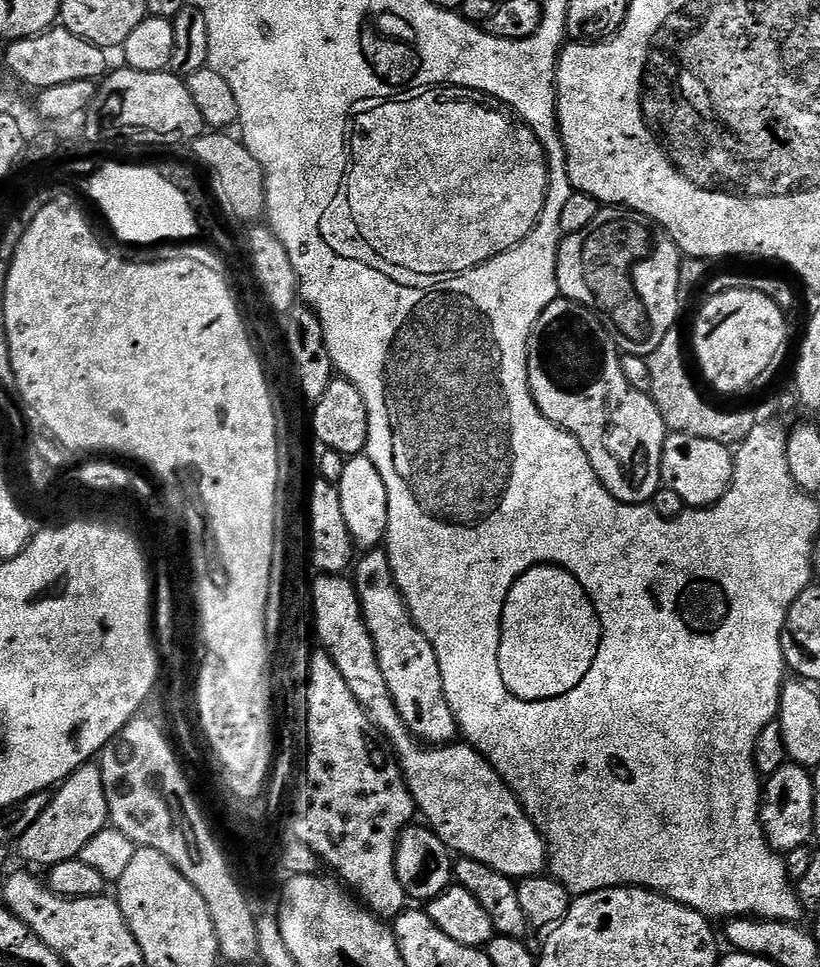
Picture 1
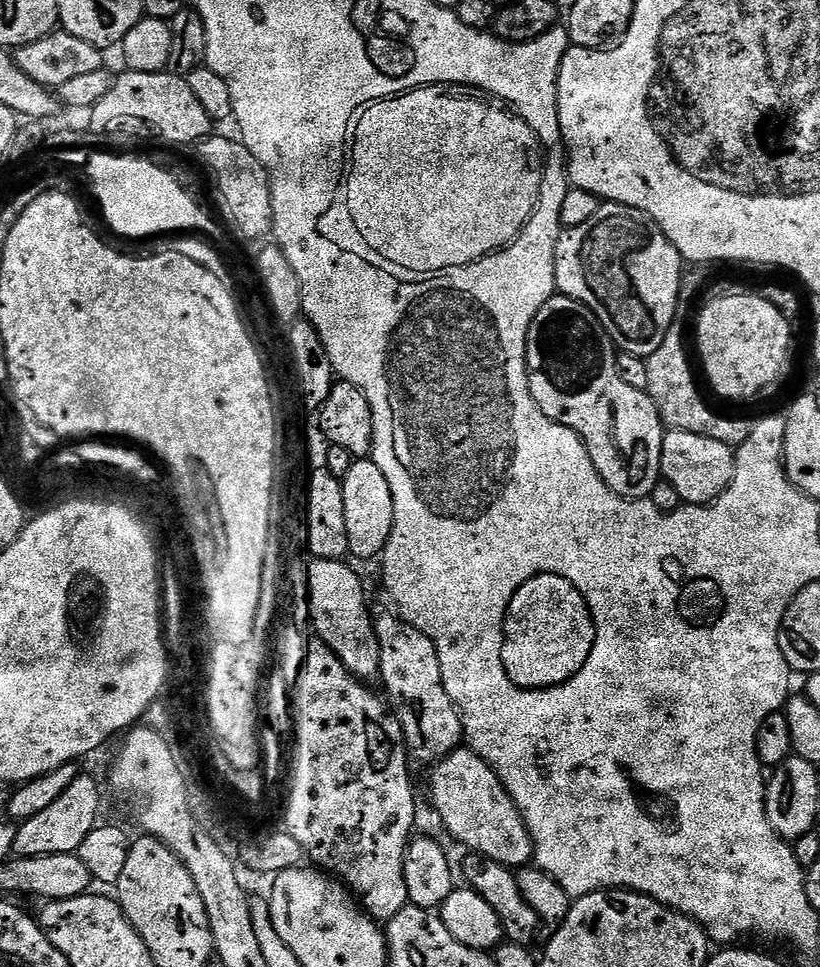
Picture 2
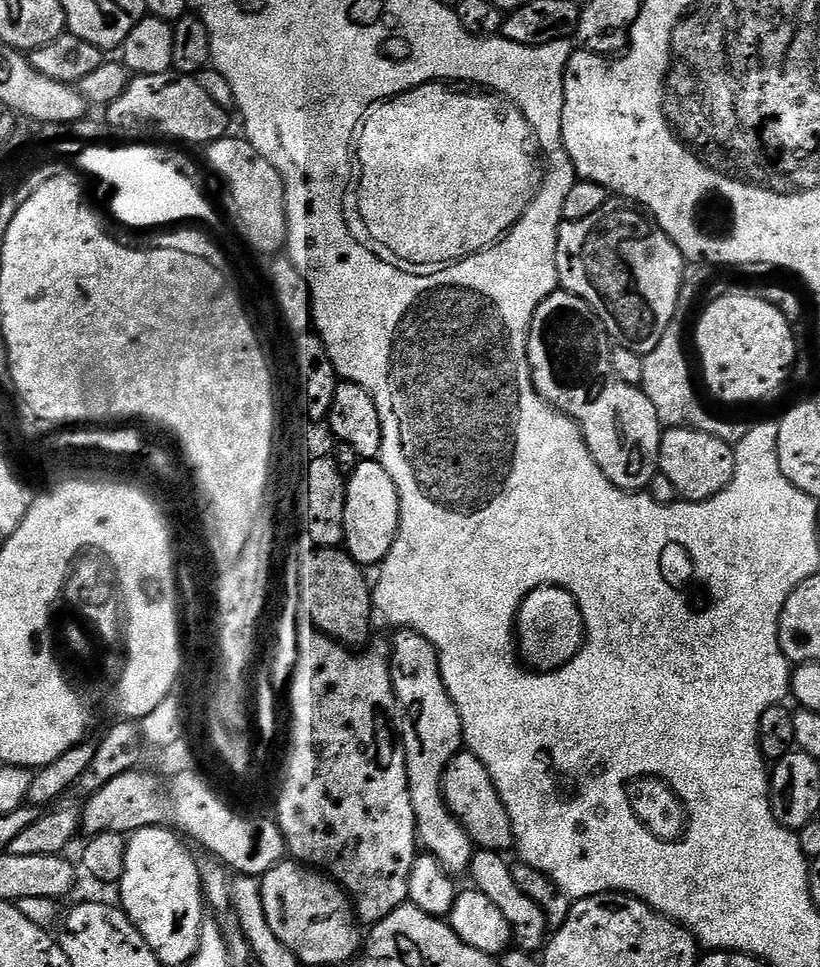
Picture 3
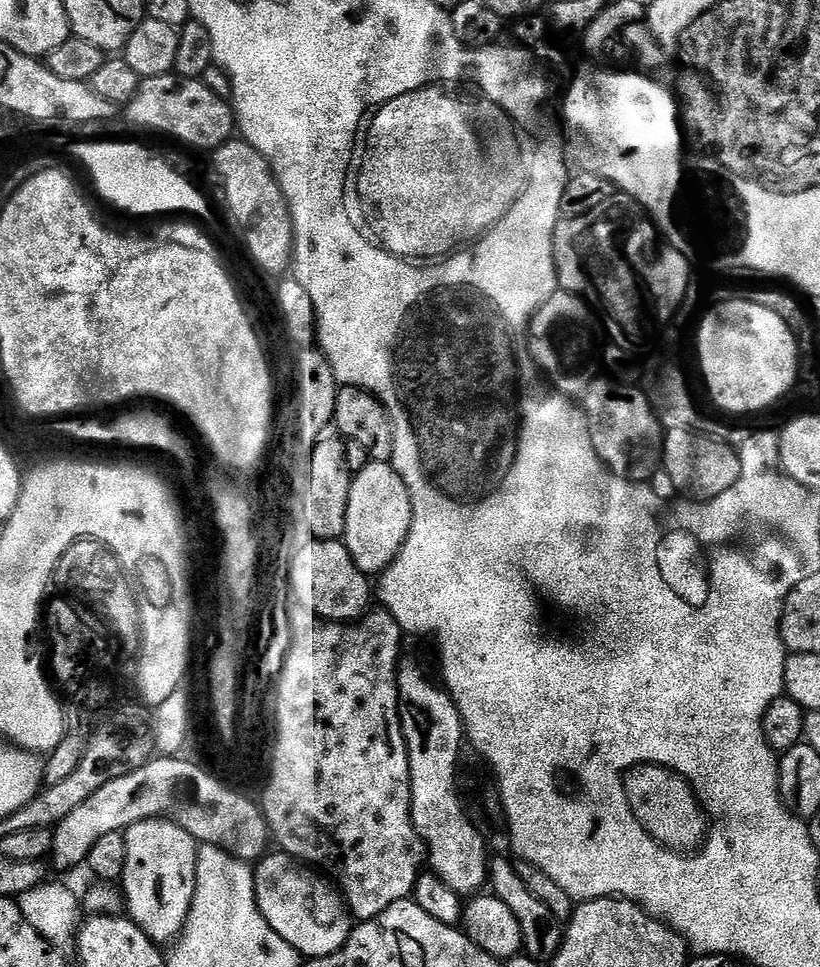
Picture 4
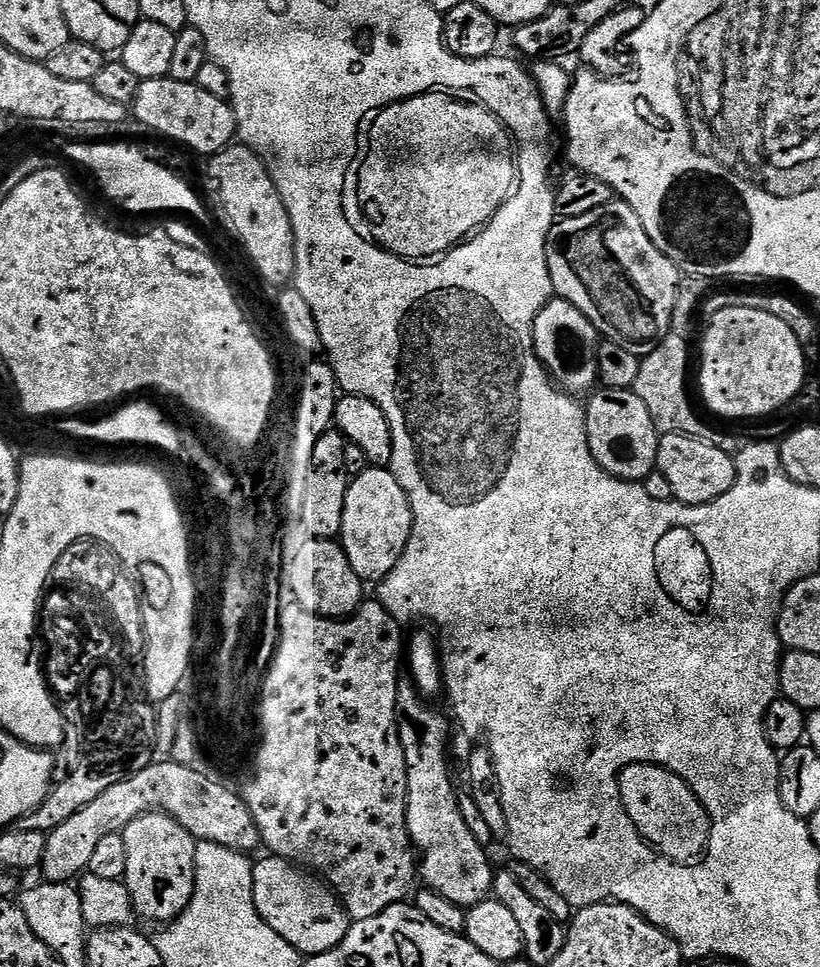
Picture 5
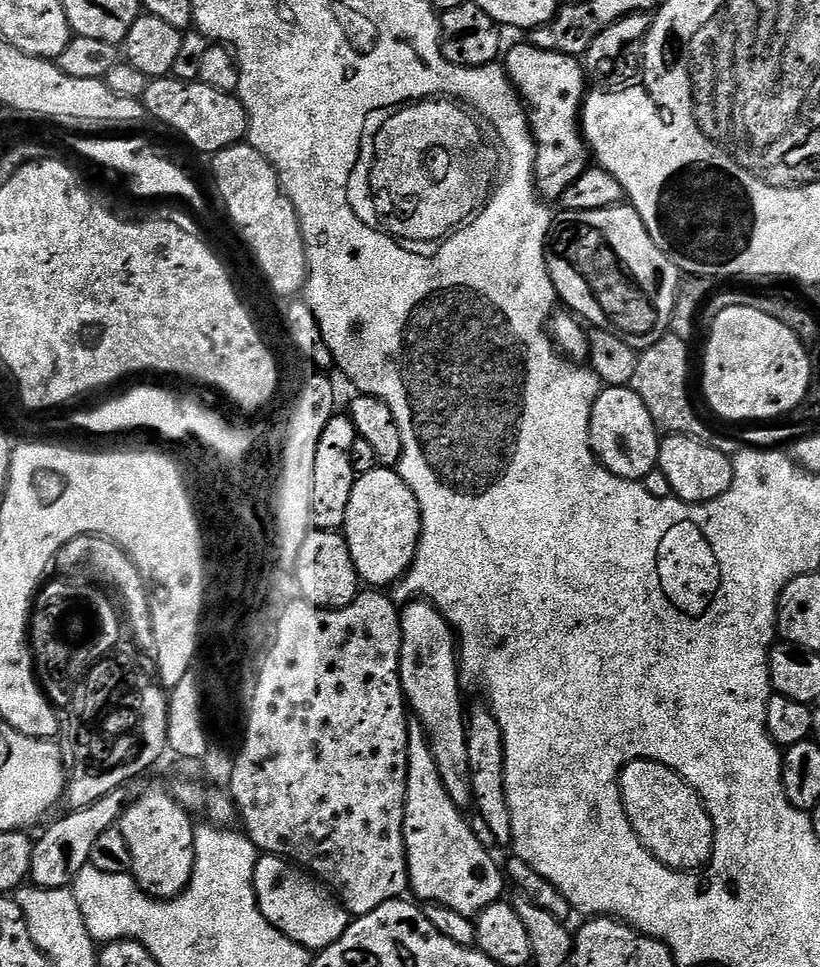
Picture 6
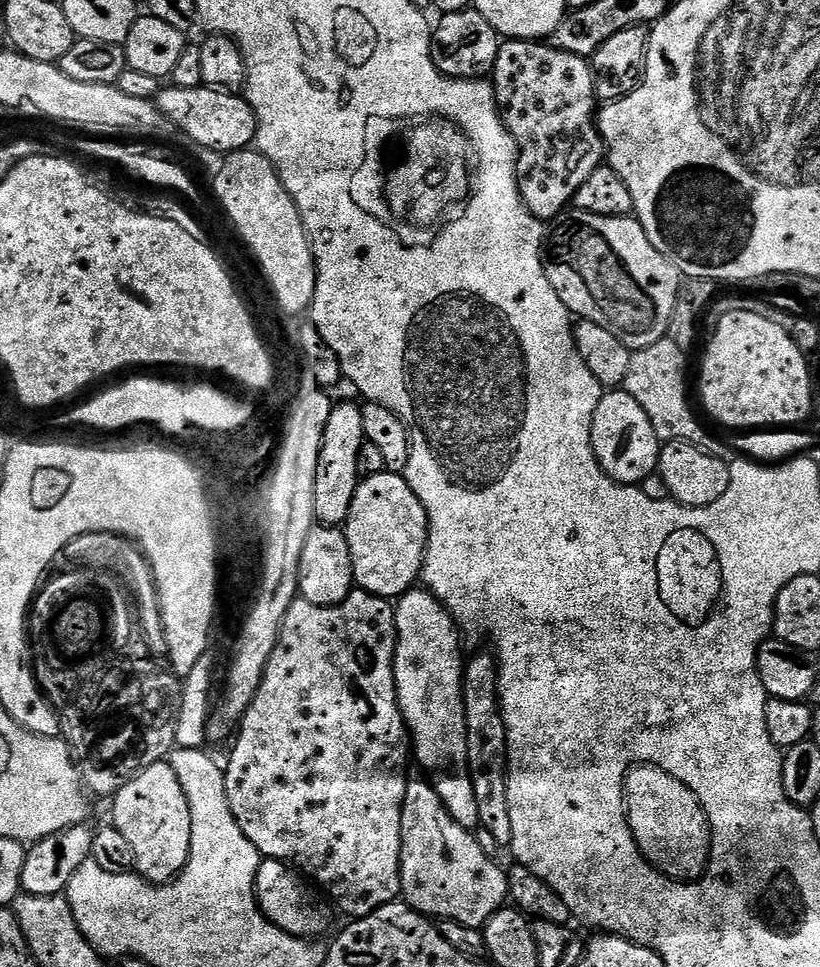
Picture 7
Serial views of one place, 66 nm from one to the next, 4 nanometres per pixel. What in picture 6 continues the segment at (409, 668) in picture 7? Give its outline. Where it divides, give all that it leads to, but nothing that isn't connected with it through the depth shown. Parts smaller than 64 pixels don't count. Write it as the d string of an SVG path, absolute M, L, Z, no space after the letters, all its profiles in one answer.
M415 599L403 605L400 614L400 629L402 630L402 650L400 651L400 684L404 687L404 698L407 707L410 709L411 715L419 720L420 725L424 727L424 731L428 734L428 740L432 743L432 753L434 754L434 762L438 762L438 774L442 774L442 782L446 786L446 790L450 794L450 798L461 808L467 809L473 803L472 799L472 783L470 782L470 754L468 753L468 725L466 723L466 711L464 712L464 700L460 697L460 684L462 685L462 677L460 675L460 666L458 663L458 637L452 631L452 625L444 615L435 608L434 605L426 600Z

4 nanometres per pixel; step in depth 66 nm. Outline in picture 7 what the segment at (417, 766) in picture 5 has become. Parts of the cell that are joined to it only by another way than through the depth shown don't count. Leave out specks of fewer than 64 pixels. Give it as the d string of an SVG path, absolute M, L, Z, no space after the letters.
M409 779L402 806L402 858L400 859L400 891L403 903L429 918L454 920L468 927L483 929L494 913L505 907L508 895L508 873L488 857L488 852L475 840L473 833L455 820L436 793L431 779Z

